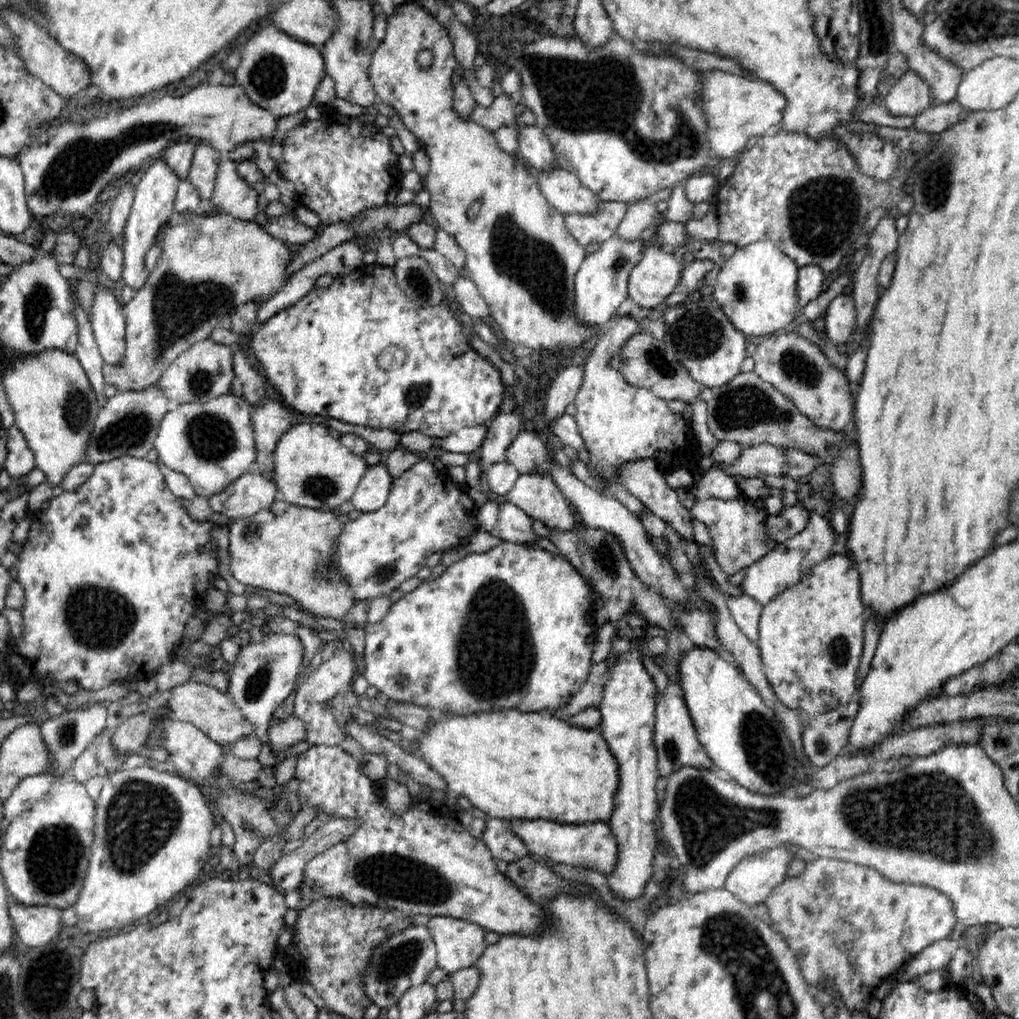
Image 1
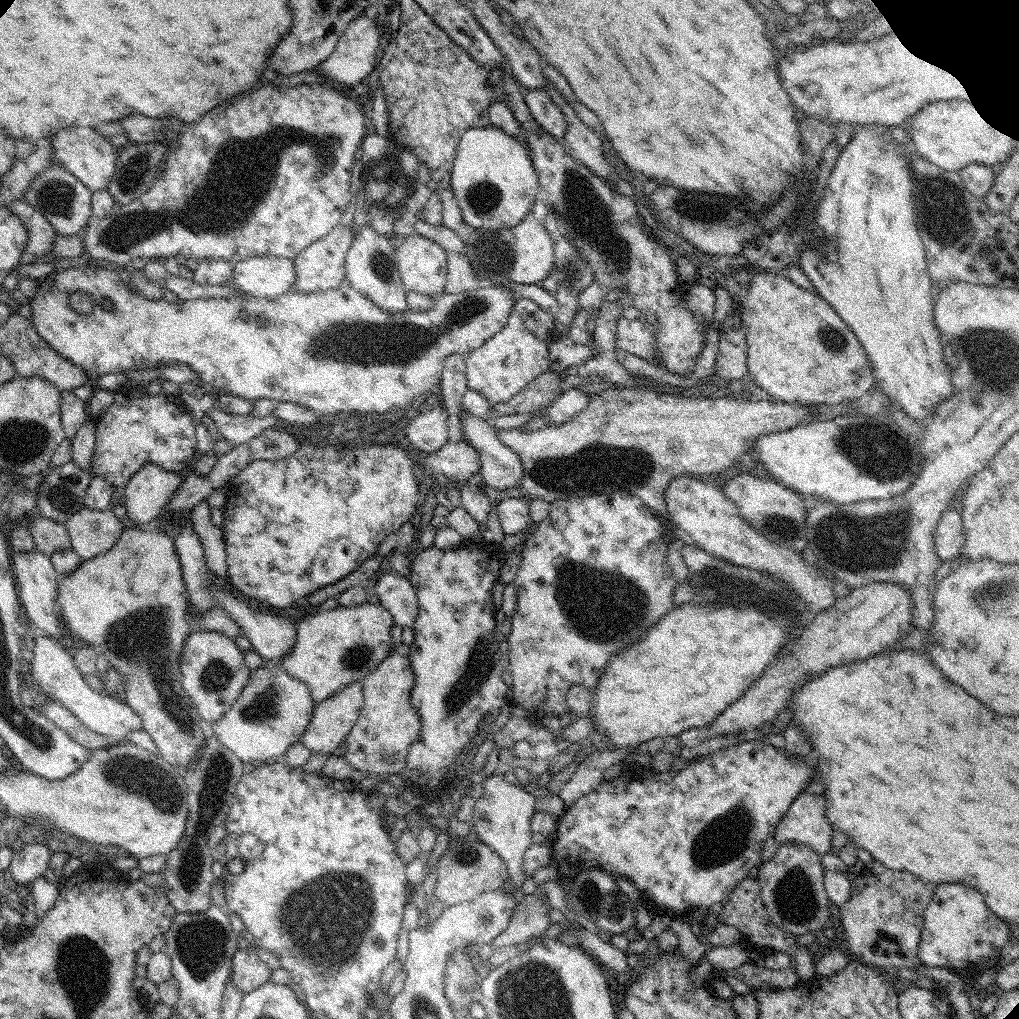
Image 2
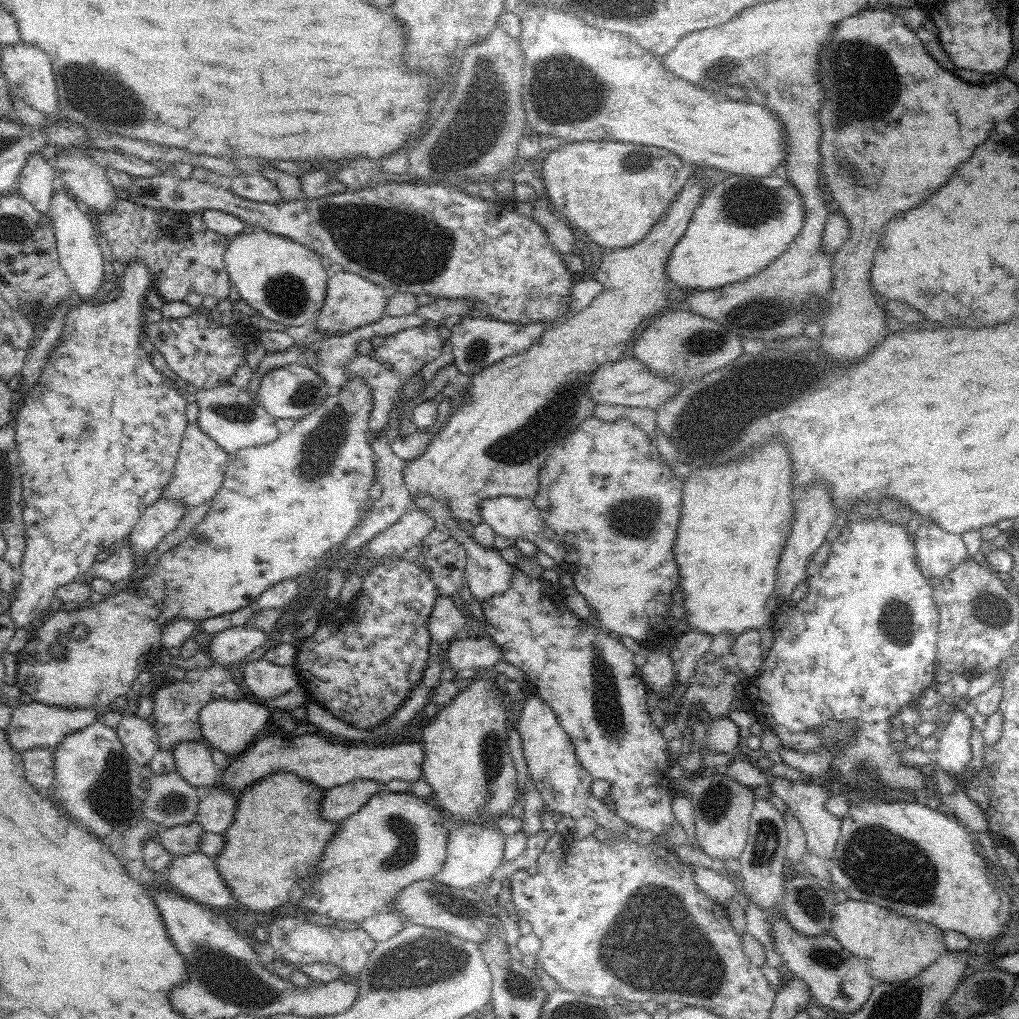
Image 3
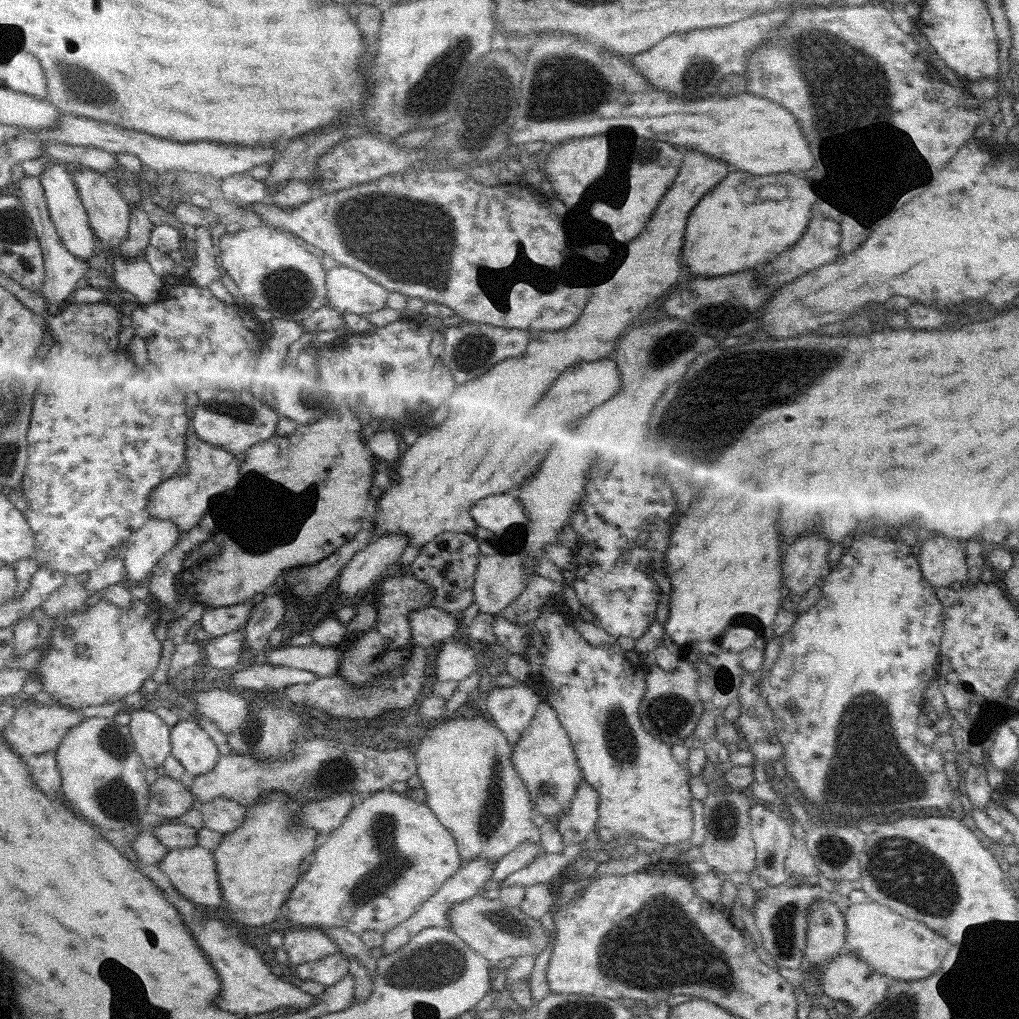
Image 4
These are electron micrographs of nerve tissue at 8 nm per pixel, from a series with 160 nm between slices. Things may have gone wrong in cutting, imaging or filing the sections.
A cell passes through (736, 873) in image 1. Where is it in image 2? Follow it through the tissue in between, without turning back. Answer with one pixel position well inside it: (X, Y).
(950, 535)

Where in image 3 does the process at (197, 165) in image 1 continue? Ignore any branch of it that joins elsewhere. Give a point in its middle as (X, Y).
(184, 840)

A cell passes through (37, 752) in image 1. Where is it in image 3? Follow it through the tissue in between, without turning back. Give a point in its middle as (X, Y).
(793, 998)

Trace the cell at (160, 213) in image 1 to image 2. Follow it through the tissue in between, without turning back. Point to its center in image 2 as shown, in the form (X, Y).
(38, 580)

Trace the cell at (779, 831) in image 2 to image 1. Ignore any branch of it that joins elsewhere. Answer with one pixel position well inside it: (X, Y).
(458, 943)

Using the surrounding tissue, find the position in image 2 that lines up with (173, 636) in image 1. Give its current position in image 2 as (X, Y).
(404, 853)

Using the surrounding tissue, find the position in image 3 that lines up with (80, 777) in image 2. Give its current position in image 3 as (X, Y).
(378, 998)

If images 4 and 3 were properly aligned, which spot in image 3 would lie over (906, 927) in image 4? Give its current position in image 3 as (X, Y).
(900, 926)

